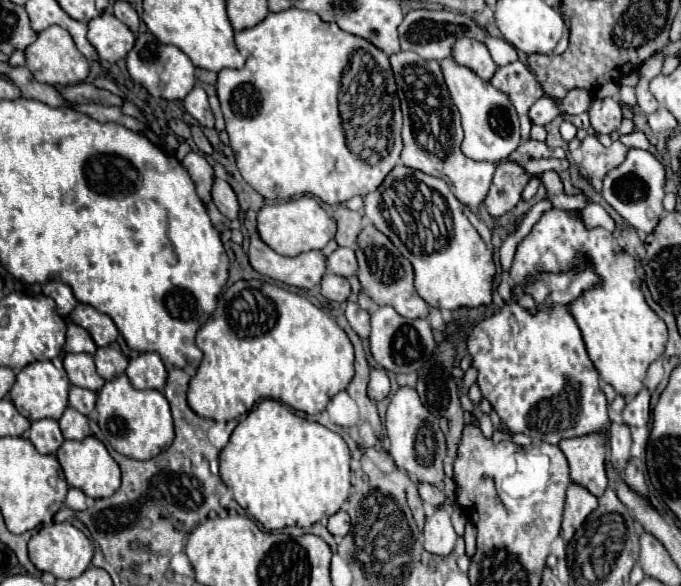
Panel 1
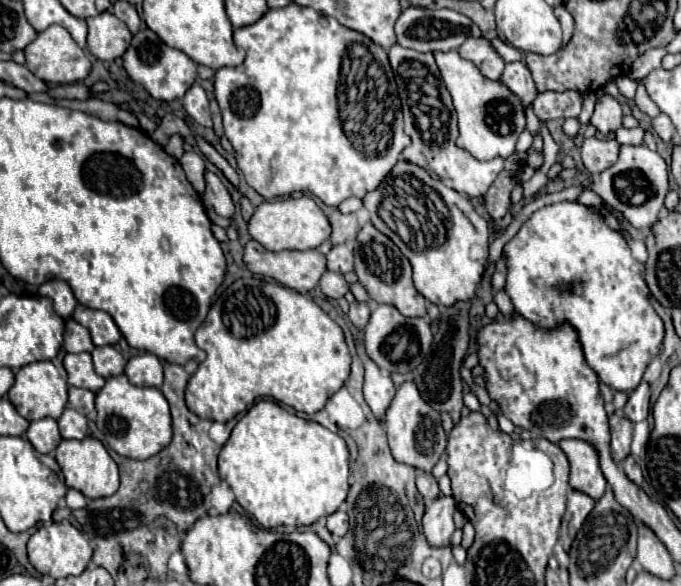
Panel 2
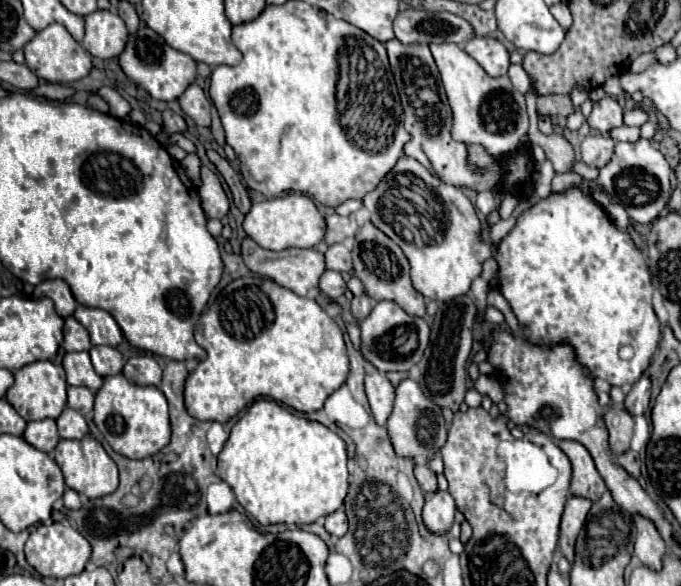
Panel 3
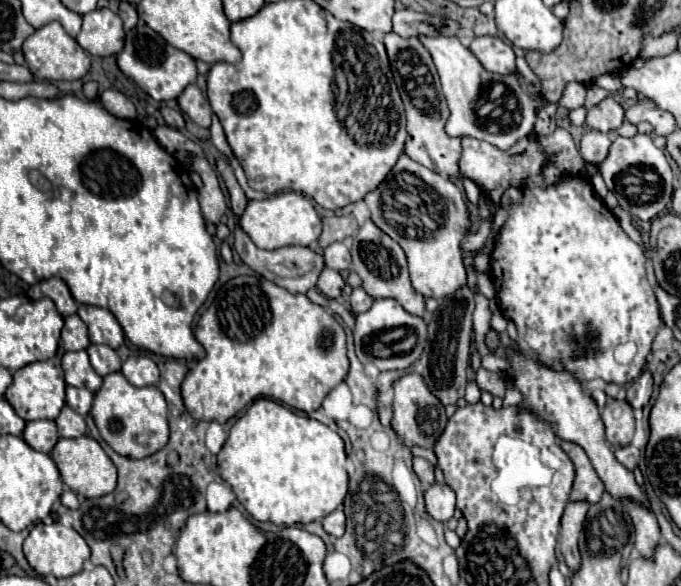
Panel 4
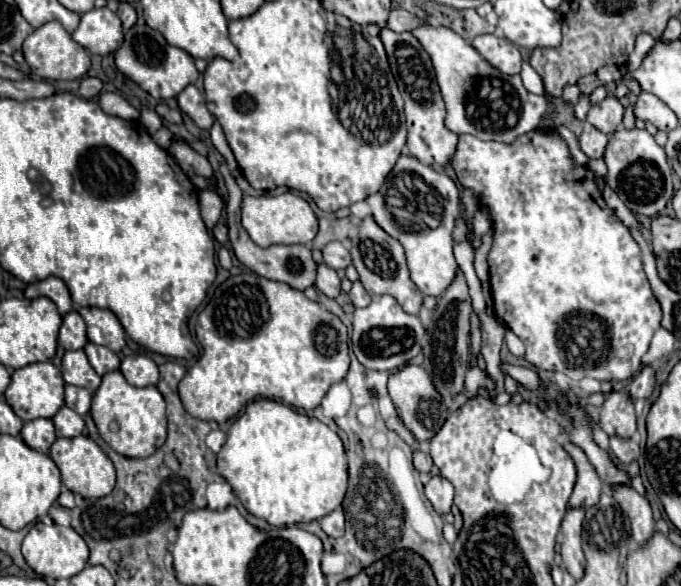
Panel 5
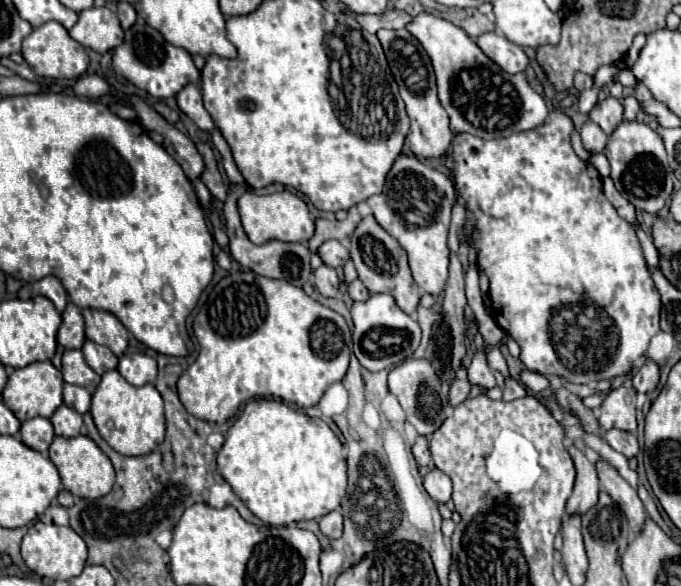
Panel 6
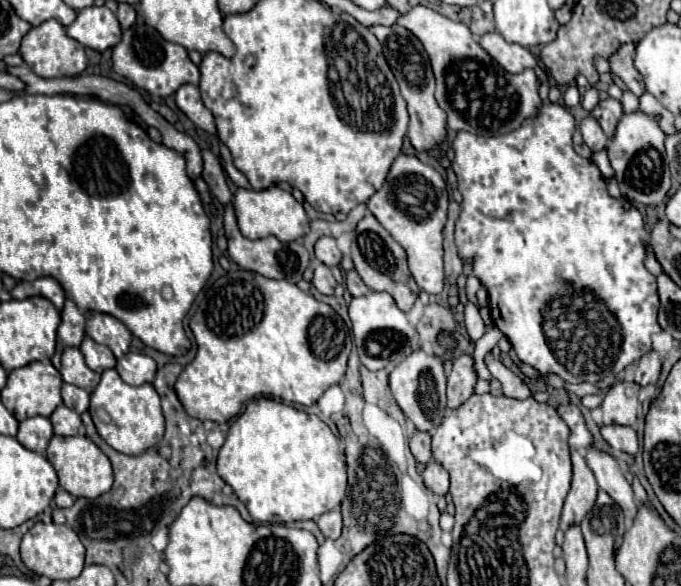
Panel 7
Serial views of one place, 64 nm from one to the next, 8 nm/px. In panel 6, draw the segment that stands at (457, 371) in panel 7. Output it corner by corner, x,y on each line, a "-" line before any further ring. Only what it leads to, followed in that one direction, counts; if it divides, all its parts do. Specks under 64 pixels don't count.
462,366
462,368
458,370
458,374
456,374
454,384
450,386
450,404
452,404
452,406
458,406
460,402
466,400
468,392
470,392
470,382
468,382
468,378
466,378
466,368

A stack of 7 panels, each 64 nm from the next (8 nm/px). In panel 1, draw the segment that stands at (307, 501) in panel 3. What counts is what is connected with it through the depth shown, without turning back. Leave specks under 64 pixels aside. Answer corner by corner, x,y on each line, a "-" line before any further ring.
262,400
232,432
228,446
220,452
220,478
232,490
234,500
247,515
260,522
264,530
282,530
286,526
308,528
322,518
336,514
350,492
350,450
340,434
318,422
294,414
276,400

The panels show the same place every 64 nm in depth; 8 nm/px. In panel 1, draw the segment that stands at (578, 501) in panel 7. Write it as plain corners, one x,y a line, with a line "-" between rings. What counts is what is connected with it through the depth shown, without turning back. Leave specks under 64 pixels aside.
592,432
586,436
562,440
558,446
570,464
572,482
588,488
594,496
600,498
608,486
608,474
606,474
608,438
606,434

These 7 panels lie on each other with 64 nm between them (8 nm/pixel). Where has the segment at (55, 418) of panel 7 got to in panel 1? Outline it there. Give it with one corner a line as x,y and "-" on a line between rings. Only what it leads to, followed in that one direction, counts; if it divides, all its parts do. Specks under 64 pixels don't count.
72,406
66,408
66,412
62,414
62,418
58,422
60,422
60,430
66,440
84,440
90,434
88,418
84,414
76,412

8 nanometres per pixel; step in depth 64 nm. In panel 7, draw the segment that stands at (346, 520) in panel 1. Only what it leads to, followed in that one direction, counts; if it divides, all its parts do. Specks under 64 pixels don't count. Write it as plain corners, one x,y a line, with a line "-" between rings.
332,510
332,512
326,512
318,518
318,528
320,532
326,536
326,538
332,538
336,540
342,532
342,516
338,510

